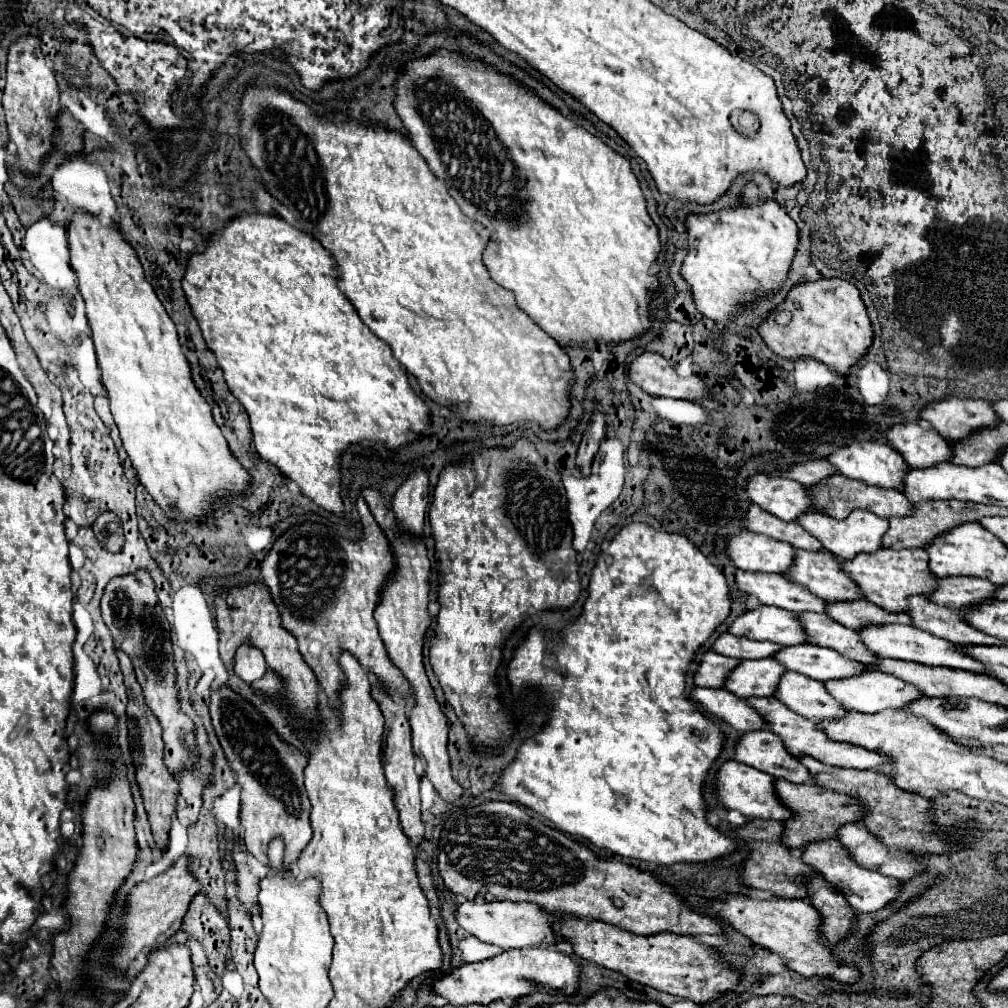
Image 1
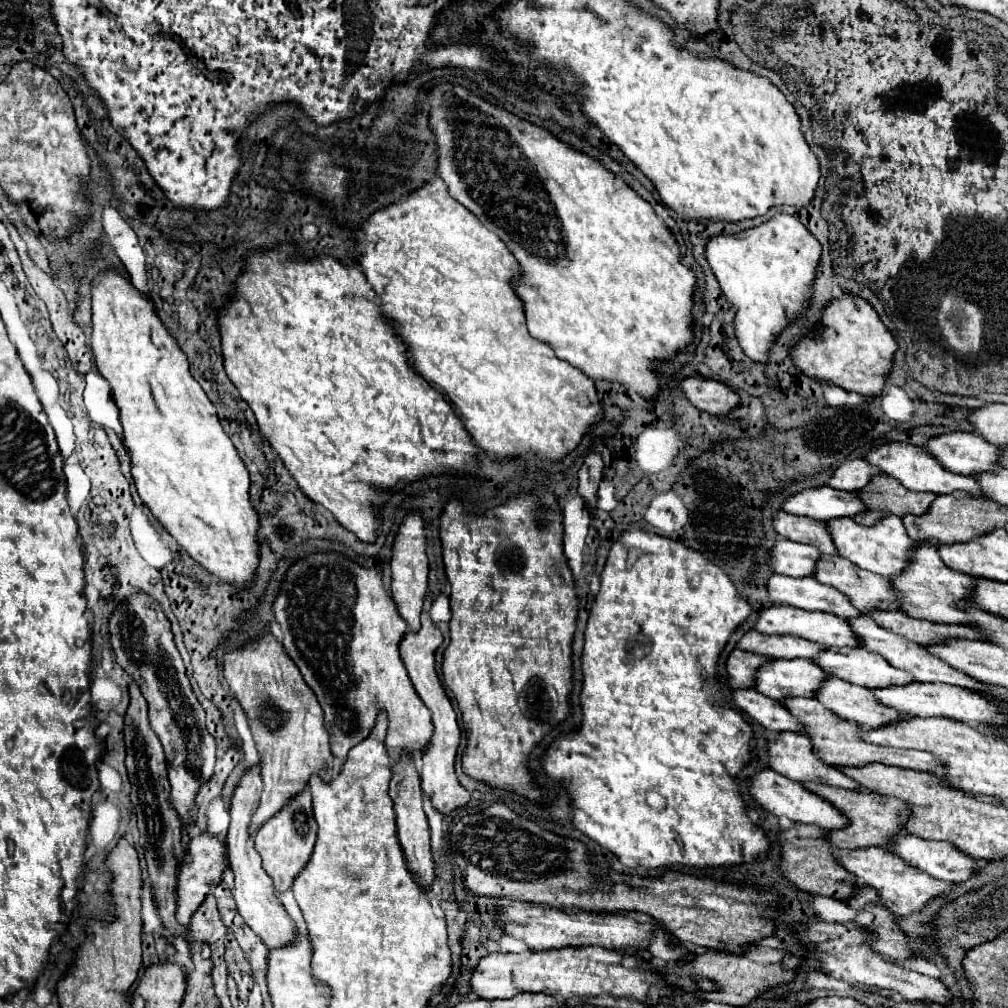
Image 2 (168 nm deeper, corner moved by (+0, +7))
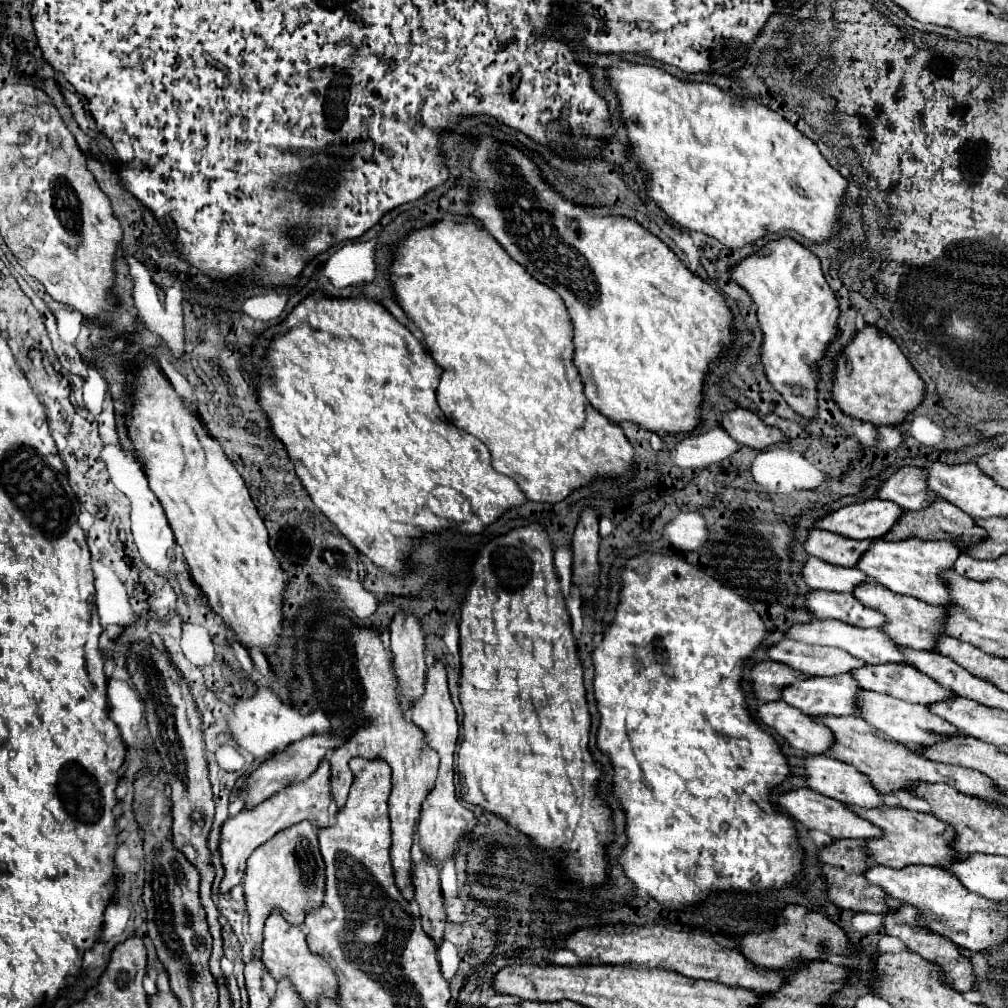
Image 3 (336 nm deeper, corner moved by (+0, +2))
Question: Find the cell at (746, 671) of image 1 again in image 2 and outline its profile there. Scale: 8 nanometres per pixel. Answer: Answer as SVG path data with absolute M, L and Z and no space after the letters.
M814 659L770 661L756 675L756 689L762 695L784 701L790 697L816 697L830 675Z

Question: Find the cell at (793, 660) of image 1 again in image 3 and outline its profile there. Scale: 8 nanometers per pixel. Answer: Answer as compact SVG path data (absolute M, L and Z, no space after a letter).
M890 662L880 666L862 666L860 670L852 670L852 678L856 678L864 690L874 690L916 704L932 704L952 696L950 690L944 690L914 666L896 666Z

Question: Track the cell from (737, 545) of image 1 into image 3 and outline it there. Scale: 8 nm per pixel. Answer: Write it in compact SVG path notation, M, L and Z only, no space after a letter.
M808 556L800 570L800 578L812 590L832 590L832 592L852 592L854 586L866 582L866 574L862 574L858 568L834 566L816 556Z

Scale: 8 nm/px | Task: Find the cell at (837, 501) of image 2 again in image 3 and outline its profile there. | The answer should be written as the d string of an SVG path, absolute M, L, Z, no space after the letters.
M862 500L828 512L814 520L816 528L824 528L848 538L866 540L884 536L900 518L902 508L890 500Z

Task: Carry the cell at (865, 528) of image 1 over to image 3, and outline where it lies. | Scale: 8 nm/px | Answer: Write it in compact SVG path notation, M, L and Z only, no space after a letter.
M874 538L870 548L864 552L864 556L860 556L856 568L864 570L864 574L868 574L868 578L874 578L876 582L884 584L886 588L890 588L896 594L914 596L932 606L946 606L952 602L952 598L948 596L948 592L944 588L940 572L952 568L958 554L960 554L960 550L948 540L916 542L916 538L906 538L902 542L888 542L884 538Z

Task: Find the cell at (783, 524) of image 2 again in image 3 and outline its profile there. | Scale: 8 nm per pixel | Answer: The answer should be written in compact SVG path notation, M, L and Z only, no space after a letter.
M810 528L804 540L804 550L810 556L838 566L856 566L858 558L868 550L868 546L868 540L850 540L820 528Z

